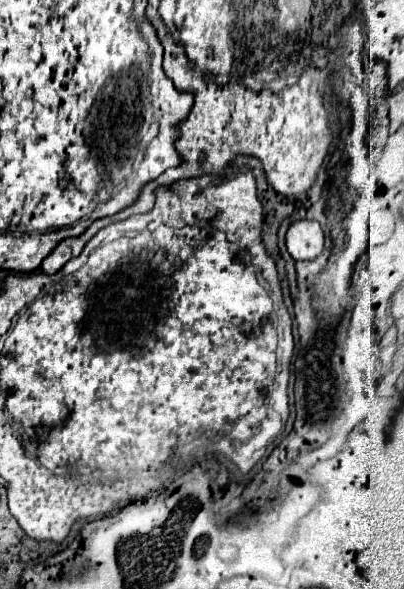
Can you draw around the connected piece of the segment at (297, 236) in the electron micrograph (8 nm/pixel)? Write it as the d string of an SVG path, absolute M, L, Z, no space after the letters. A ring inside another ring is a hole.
M301 220L301 222L293 222L287 230L285 236L285 244L287 250L291 254L293 260L305 260L309 254L313 254L315 250L323 252L323 230L315 220Z

